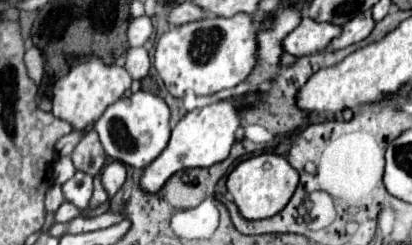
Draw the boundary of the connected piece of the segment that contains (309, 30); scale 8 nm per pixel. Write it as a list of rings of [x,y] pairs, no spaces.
[[[302,16],[300,24],[282,40],[282,48],[292,56],[306,56],[324,50],[336,36],[340,36],[338,26],[328,22],[320,24],[308,16]]]

